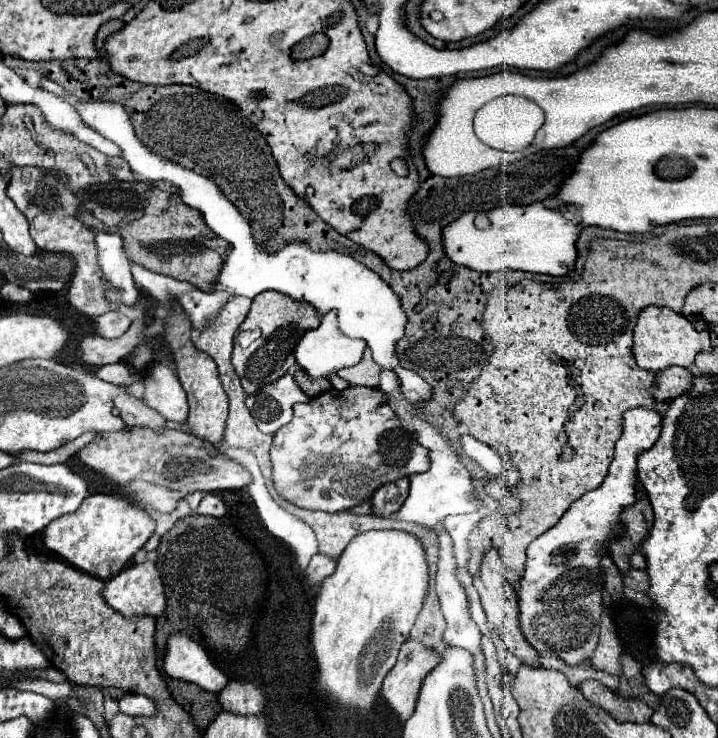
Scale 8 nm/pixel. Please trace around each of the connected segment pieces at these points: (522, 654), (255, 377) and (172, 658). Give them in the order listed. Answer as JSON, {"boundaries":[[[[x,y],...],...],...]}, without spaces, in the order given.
{"boundaries":[[[[487,547],[485,555],[483,555],[483,561],[481,561],[481,567],[479,567],[479,573],[473,577],[473,585],[475,589],[479,591],[481,595],[481,605],[487,613],[487,619],[489,623],[493,623],[493,627],[497,629],[501,641],[505,643],[505,647],[515,653],[523,663],[529,663],[529,665],[539,665],[537,663],[537,653],[533,651],[533,647],[523,639],[523,633],[519,629],[519,609],[517,609],[517,597],[515,597],[515,589],[507,583],[507,577],[505,577],[507,569],[499,557],[499,553],[495,551],[495,547]]],[[[265,291],[265,293],[257,295],[253,299],[251,311],[247,313],[239,331],[257,331],[259,329],[259,337],[247,349],[241,349],[239,345],[235,345],[235,351],[231,357],[235,373],[241,379],[243,391],[247,395],[251,395],[257,389],[261,389],[269,383],[275,383],[279,377],[289,373],[291,367],[295,367],[295,357],[293,357],[295,343],[299,343],[301,335],[307,329],[319,327],[319,321],[321,319],[317,317],[315,309],[307,303],[293,301],[287,295],[281,295],[277,291]]],[[[185,633],[169,635],[163,655],[163,671],[173,679],[191,681],[213,693],[219,693],[227,685],[227,677],[209,661],[205,649]]]]}

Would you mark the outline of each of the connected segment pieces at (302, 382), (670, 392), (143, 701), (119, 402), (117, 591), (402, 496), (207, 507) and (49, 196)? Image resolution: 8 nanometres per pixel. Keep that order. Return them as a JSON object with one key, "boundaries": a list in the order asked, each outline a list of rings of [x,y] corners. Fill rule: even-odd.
{"boundaries":[[[[301,369],[295,371],[295,381],[301,387],[301,391],[309,397],[317,397],[319,393],[331,389],[331,383],[327,379],[309,379]]],[[[667,367],[663,369],[659,375],[657,375],[657,381],[655,385],[651,387],[651,395],[659,401],[665,401],[667,399],[671,401],[673,397],[677,395],[683,395],[687,389],[691,389],[691,379],[693,379],[693,373],[685,367]],[[661,377],[661,381],[659,381]]],[[[127,693],[117,703],[119,703],[119,711],[132,716],[152,717],[157,712],[149,697],[137,693]]],[[[121,393],[113,399],[113,405],[127,425],[145,425],[145,427],[151,427],[155,431],[163,431],[165,419],[157,411],[147,407],[141,399],[135,399],[133,395]]],[[[151,561],[123,569],[117,577],[107,581],[103,595],[107,603],[125,617],[159,617],[165,611],[163,583],[155,563]]],[[[399,479],[397,483],[385,485],[371,499],[371,515],[391,517],[393,513],[397,513],[403,501],[407,499],[407,491],[409,491],[409,479]]],[[[205,493],[205,497],[199,503],[199,509],[197,509],[197,513],[211,515],[211,517],[223,517],[225,511],[227,511],[225,503],[217,495],[213,495],[213,493]]],[[[15,167],[7,185],[7,195],[15,203],[15,207],[29,219],[29,231],[39,249],[51,253],[67,253],[69,257],[73,257],[75,273],[71,279],[67,301],[75,309],[91,317],[109,311],[113,305],[103,297],[105,283],[95,257],[95,233],[77,219],[81,199],[77,199],[73,191],[63,185],[63,179],[59,175],[37,167]]]]}

